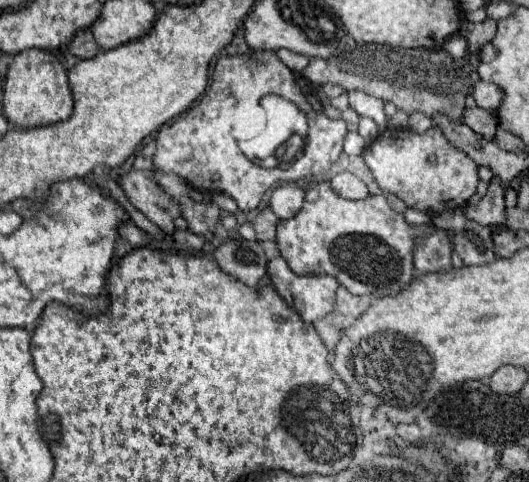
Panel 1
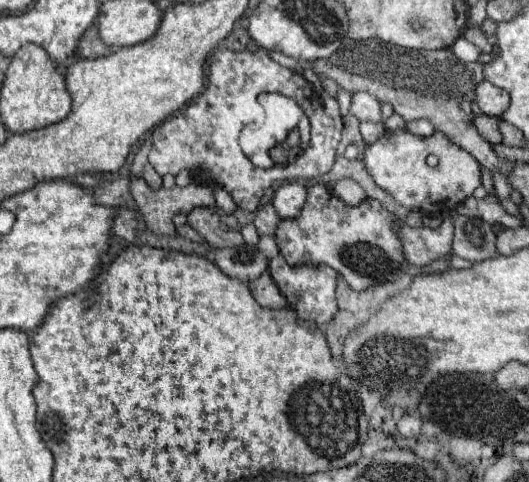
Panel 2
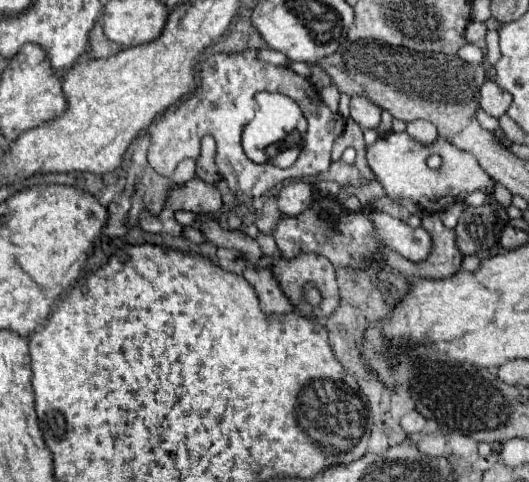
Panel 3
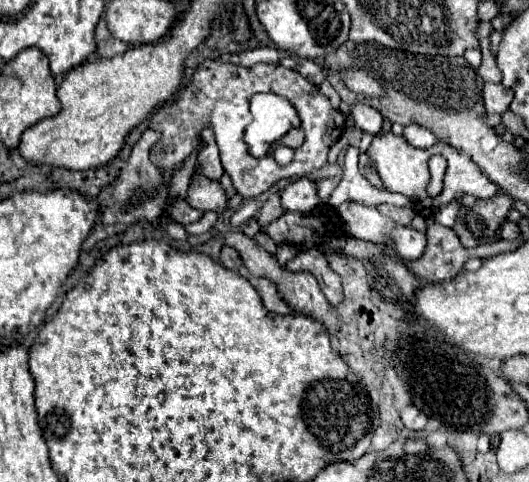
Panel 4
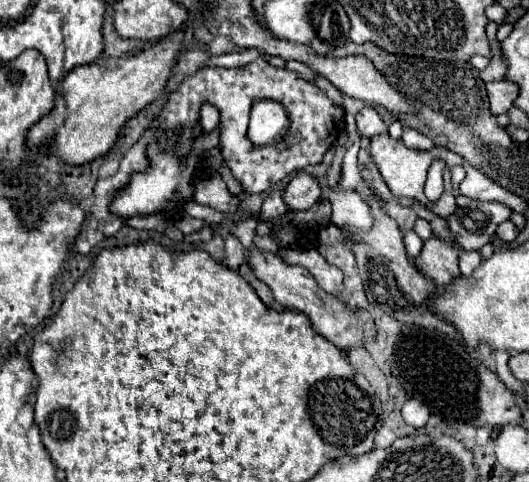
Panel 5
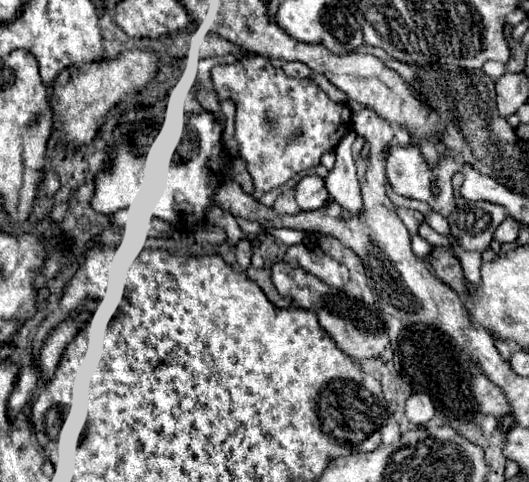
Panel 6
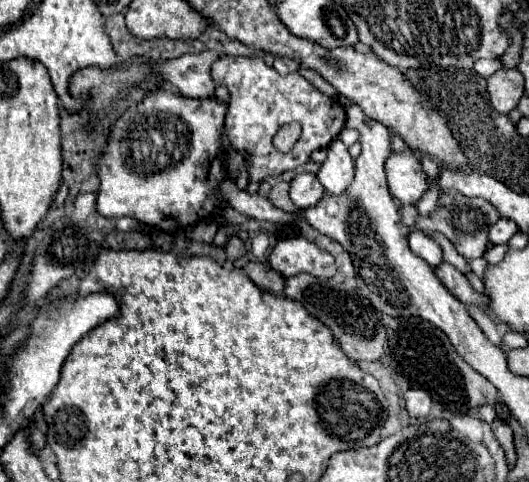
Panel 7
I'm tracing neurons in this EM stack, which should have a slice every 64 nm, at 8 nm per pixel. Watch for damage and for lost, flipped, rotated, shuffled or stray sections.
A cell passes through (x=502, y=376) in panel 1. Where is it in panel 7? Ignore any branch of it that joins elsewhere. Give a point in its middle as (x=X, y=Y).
(x=528, y=362)

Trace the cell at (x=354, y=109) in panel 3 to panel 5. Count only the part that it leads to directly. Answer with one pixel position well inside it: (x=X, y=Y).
(x=369, y=122)

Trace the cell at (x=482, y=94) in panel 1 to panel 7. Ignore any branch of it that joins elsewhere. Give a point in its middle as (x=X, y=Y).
(x=506, y=87)

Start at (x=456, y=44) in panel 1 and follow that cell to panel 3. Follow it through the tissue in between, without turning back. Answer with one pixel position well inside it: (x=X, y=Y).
(x=471, y=53)

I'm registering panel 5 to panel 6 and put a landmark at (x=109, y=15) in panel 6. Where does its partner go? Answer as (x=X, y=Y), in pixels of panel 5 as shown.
(x=115, y=17)

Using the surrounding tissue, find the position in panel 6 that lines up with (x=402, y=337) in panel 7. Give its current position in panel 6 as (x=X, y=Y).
(x=408, y=339)

